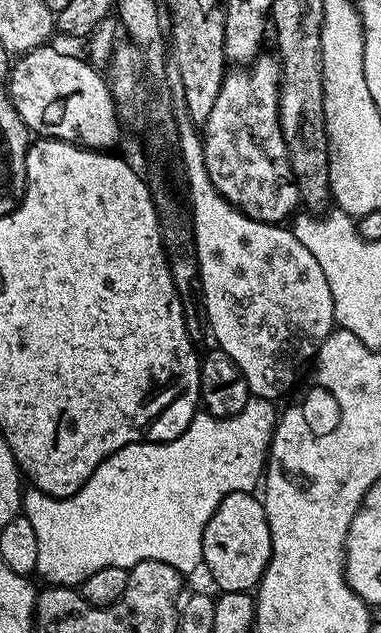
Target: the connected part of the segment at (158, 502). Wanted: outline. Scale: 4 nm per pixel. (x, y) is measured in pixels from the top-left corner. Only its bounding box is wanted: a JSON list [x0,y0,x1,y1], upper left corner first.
[21,398,277,586]

